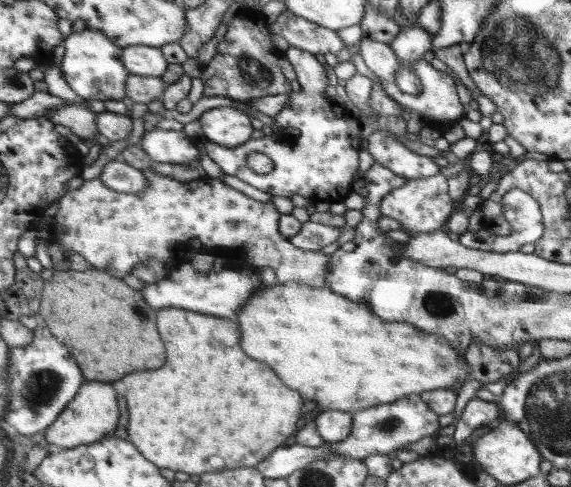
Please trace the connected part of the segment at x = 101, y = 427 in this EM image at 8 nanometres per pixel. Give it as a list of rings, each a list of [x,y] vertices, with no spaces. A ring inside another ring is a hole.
[[[87,383],[81,388],[81,395],[69,402],[69,411],[64,411],[60,417],[44,432],[47,443],[71,449],[85,444],[95,443],[113,433],[119,423],[119,407],[117,407],[117,393],[109,383]]]

